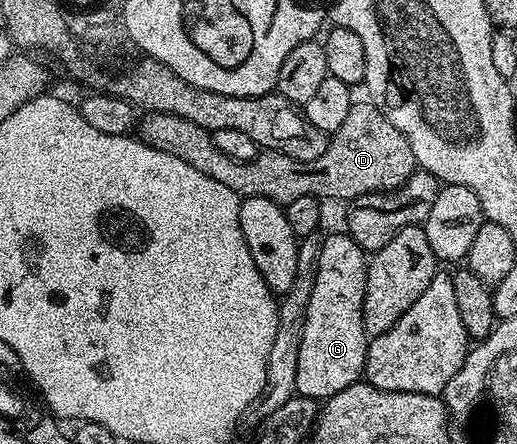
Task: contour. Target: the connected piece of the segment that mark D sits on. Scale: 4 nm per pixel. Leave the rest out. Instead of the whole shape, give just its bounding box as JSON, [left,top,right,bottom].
[138,100,418,206]

